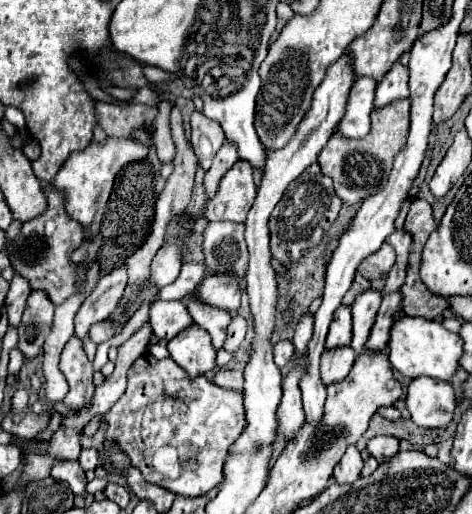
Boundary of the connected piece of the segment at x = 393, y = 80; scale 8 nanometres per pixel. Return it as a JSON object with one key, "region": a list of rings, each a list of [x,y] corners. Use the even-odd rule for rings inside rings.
{"region":[[[396,62],[394,68],[390,68],[390,72],[386,74],[386,78],[378,84],[376,88],[376,94],[374,94],[374,108],[384,108],[386,104],[390,102],[396,102],[396,100],[404,100],[410,96],[410,90],[408,90],[408,80],[406,80],[408,72],[406,68]]]}

